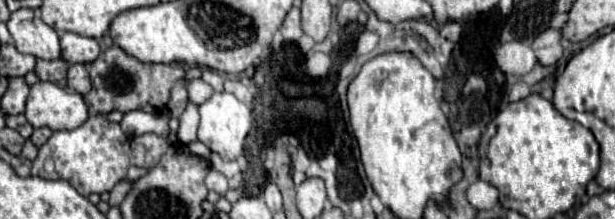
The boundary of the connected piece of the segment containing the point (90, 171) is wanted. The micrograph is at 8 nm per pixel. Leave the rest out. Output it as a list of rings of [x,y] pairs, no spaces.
[[[89,116],[87,122],[75,130],[53,132],[53,136],[39,148],[31,174],[49,180],[67,180],[75,190],[79,190],[81,196],[89,196],[91,192],[109,192],[127,176],[131,166],[123,144],[127,144],[127,138],[123,136],[119,124],[109,122],[105,116]]]

